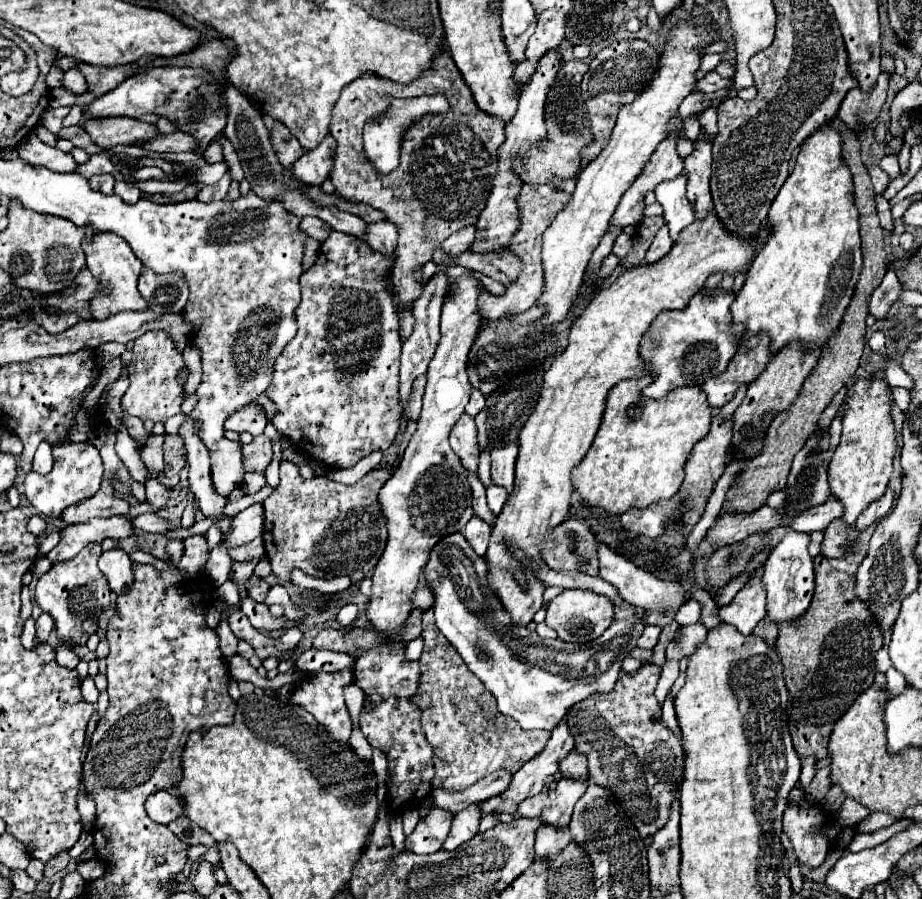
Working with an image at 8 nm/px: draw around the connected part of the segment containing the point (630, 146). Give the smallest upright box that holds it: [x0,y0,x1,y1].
[532,20,714,326]

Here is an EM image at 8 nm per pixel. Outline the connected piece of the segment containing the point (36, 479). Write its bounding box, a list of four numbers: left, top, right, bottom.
[24,442,104,518]

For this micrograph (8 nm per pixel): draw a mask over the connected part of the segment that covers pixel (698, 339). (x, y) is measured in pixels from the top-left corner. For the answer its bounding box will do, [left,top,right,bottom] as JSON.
[640,290,736,398]

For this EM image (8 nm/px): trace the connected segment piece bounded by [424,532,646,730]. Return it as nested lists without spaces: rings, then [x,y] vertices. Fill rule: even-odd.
[[[460,532],[444,536],[430,550],[424,576],[428,580],[428,588],[434,594],[432,610],[438,630],[458,650],[468,668],[482,680],[486,690],[492,692],[498,704],[498,712],[514,718],[522,726],[522,730],[554,730],[566,714],[568,706],[584,700],[588,694],[612,690],[614,682],[618,680],[622,660],[628,656],[628,648],[632,650],[636,646],[636,638],[646,626],[642,618],[644,614],[636,612],[626,620],[614,622],[600,638],[588,644],[566,644],[560,638],[544,640],[534,630],[512,626],[512,620],[508,618],[508,614],[504,614],[504,610],[500,610],[500,602],[496,602],[492,590],[488,590],[488,582],[484,578],[484,560],[472,550],[468,540]],[[474,646],[480,646],[488,654],[488,660],[480,660]]]

